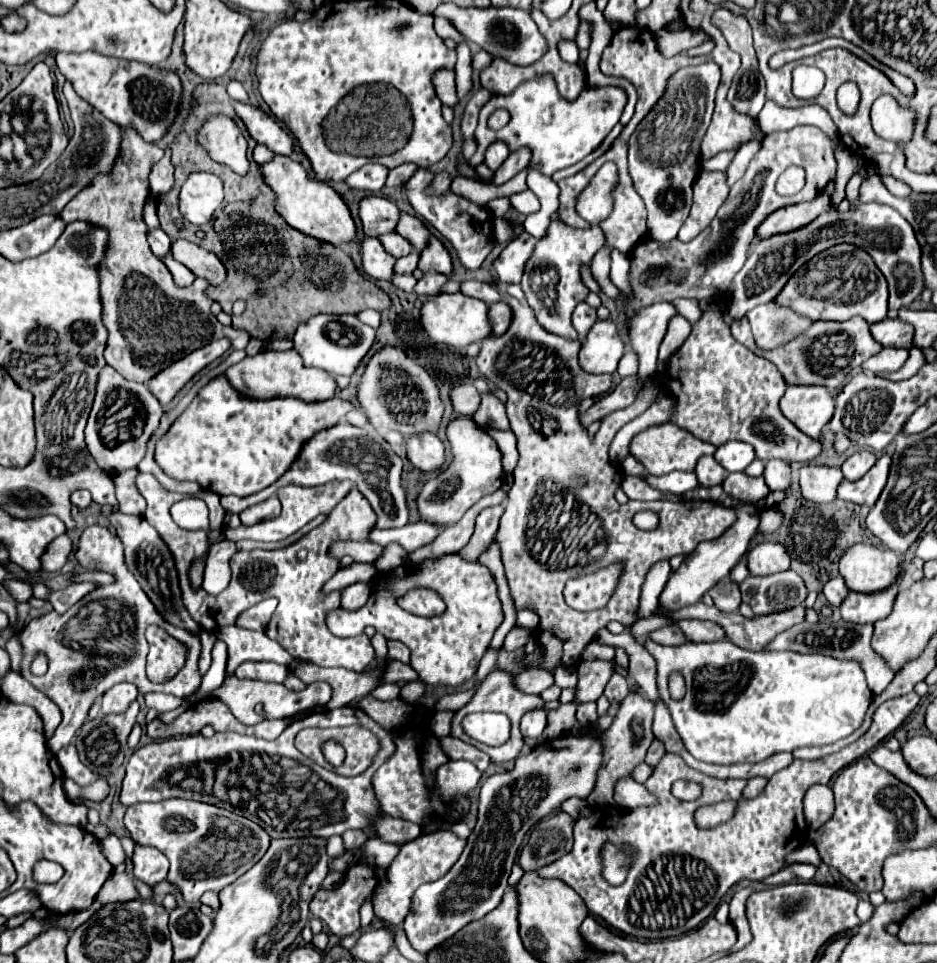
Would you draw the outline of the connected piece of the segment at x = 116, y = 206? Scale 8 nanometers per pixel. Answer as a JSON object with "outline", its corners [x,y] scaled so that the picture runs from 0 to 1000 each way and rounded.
{"outline":[[[142,133],[131,135],[129,160],[121,181],[104,183],[97,193],[82,201],[65,220],[72,233],[93,228],[116,239],[116,266],[108,274],[110,336],[116,343],[112,374],[129,390],[150,399],[157,399],[172,384],[225,353],[242,349],[253,363],[259,363],[266,353],[261,345],[234,336],[225,326],[227,312],[221,307],[223,293],[215,289],[202,299],[189,299],[178,276],[163,266],[157,253],[153,216],[159,210],[159,179],[172,164],[174,156],[168,150],[153,147]]]}

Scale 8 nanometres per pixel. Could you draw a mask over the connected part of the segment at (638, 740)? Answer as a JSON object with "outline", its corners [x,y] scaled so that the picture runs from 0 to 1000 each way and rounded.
{"outline":[[[673,719],[665,729],[663,735],[656,744],[656,750],[652,752],[652,756],[646,760],[646,783],[644,783],[644,795],[637,804],[637,814],[633,825],[626,829],[629,833],[654,833],[654,822],[656,822],[656,814],[658,810],[673,806],[673,802],[678,800],[678,795],[682,795],[688,789],[688,783],[697,771],[697,729],[693,729],[684,719]]]}

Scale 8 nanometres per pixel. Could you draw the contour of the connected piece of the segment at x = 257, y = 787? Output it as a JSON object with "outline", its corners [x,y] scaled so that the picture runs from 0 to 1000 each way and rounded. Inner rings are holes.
{"outline":[[[358,735],[313,748],[298,766],[279,768],[270,764],[257,764],[253,760],[229,760],[227,766],[189,764],[172,771],[159,771],[142,781],[136,791],[136,804],[129,820],[129,835],[142,837],[146,833],[172,833],[176,829],[197,829],[223,833],[251,845],[257,845],[274,854],[289,870],[321,870],[340,868],[353,870],[368,862],[392,862],[398,847],[404,843],[404,835],[396,806],[422,779],[419,766],[411,756],[402,754],[383,735]],[[383,752],[396,758],[407,771],[398,795],[383,806],[360,806],[315,777],[315,762],[328,755],[343,757],[369,755]]]}

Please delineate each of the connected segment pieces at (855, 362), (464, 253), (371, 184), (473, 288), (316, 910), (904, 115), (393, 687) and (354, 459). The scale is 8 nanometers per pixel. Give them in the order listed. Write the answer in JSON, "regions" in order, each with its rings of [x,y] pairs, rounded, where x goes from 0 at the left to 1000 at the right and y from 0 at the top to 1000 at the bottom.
{"regions":[[[[797,330],[782,334],[780,347],[808,370],[816,370],[819,374],[823,374],[831,382],[840,399],[874,399],[887,405],[893,405],[910,382],[919,380],[942,361],[938,355],[934,355],[927,345],[927,336],[921,330],[906,330],[902,334],[870,334],[859,347],[827,363],[812,363],[806,359]]],[[[447,174],[434,189],[432,189],[432,199],[436,206],[436,212],[441,218],[451,224],[462,237],[466,237],[475,249],[481,251],[481,255],[488,260],[490,270],[498,280],[509,280],[513,278],[515,270],[524,264],[528,258],[528,247],[526,247],[526,222],[522,220],[520,214],[511,214],[483,197],[477,197],[475,201],[458,201],[458,193],[462,189],[464,181],[458,177]]],[[[390,170],[387,174],[383,174],[377,181],[372,181],[372,185],[368,189],[375,195],[392,197],[392,199],[402,201],[409,195],[409,191],[411,191],[413,179],[415,179],[415,174],[411,174],[407,170]]],[[[498,291],[498,293],[494,293],[492,295],[492,303],[501,305],[501,307],[507,307],[507,309],[515,309],[515,314],[520,314],[520,316],[526,316],[526,314],[535,312],[533,303],[524,295],[513,293],[513,291]]],[[[392,895],[377,897],[377,901],[372,901],[370,908],[368,908],[366,918],[358,926],[338,924],[338,928],[336,928],[334,937],[332,937],[332,949],[338,951],[340,955],[345,955],[349,960],[349,964],[358,972],[372,972],[379,966],[383,966],[383,943],[398,928],[400,920],[402,920],[400,901],[396,897],[392,897]]],[[[940,100],[934,104],[930,112],[932,135],[945,143],[955,147],[968,147],[974,139],[974,114],[964,114],[953,100]]],[[[413,708],[413,710],[409,710],[409,712],[402,712],[394,723],[402,725],[402,727],[409,727],[409,729],[415,729],[415,727],[426,725],[426,719],[428,719],[428,712],[426,712],[426,710]]],[[[360,440],[351,447],[338,449],[321,467],[317,474],[317,480],[296,498],[291,505],[266,515],[266,517],[253,517],[253,515],[236,515],[236,525],[240,530],[261,530],[270,523],[276,523],[285,517],[289,517],[298,507],[315,503],[315,505],[340,505],[349,503],[353,498],[375,498],[381,503],[385,513],[394,519],[402,534],[402,548],[426,548],[432,546],[436,540],[436,528],[432,509],[428,505],[428,488],[430,478],[417,467],[417,463],[407,453],[396,453],[394,449],[375,442],[375,440]]]]}

